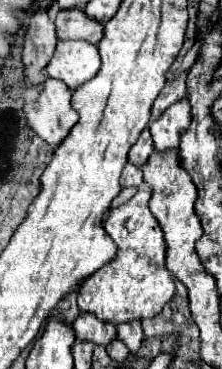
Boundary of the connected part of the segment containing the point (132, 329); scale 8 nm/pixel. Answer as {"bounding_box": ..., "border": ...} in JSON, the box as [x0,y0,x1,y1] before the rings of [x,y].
{"bounding_box":[116,321,144,353],"border":[[[132,321],[132,323],[122,323],[116,327],[118,329],[118,339],[132,351],[136,353],[144,341],[144,333],[142,333],[142,325],[140,321]]]}

